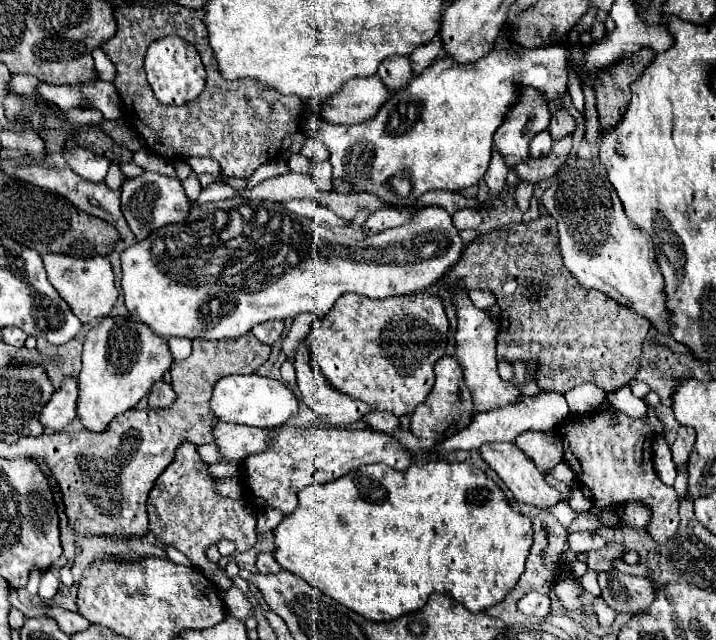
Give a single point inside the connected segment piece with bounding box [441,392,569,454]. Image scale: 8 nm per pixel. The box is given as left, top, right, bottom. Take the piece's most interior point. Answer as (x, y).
(545, 411)

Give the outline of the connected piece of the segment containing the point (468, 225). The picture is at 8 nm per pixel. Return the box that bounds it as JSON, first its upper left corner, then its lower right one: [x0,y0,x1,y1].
[452,209,482,230]

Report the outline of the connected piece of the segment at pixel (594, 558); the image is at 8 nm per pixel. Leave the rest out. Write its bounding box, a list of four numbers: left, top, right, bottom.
[587,544,623,572]

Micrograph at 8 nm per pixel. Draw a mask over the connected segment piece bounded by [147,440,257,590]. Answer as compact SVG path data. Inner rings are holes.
M183 440L175 450L173 462L163 470L163 474L155 480L155 486L147 498L147 512L149 512L149 530L155 534L159 542L165 546L173 546L183 552L195 568L203 574L213 574L215 582L221 590L231 588L231 580L223 576L219 566L205 560L205 550L215 546L221 540L235 542L237 550L249 550L257 542L253 522L253 504L239 498L227 498L217 492L217 478L211 476L209 464L201 460L197 452L197 444Z

